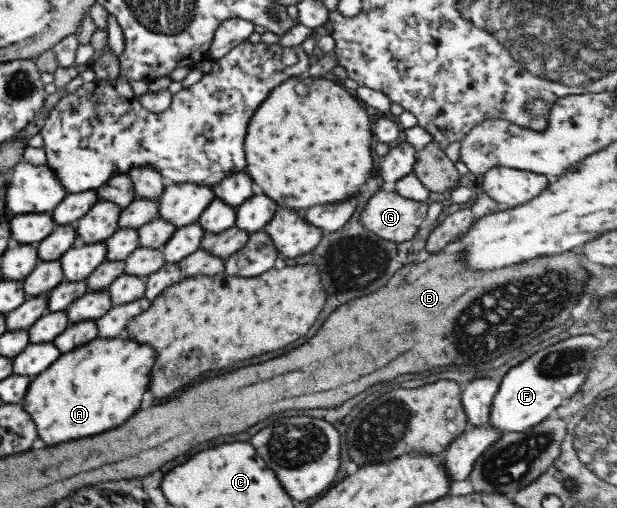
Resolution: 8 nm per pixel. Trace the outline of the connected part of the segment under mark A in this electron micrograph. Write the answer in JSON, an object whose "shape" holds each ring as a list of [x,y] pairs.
{"shape":[[[94,338],[92,342],[70,350],[68,354],[60,354],[46,370],[31,378],[26,394],[22,399],[24,412],[32,418],[36,426],[38,438],[44,441],[45,445],[52,446],[62,441],[75,441],[92,434],[113,429],[120,426],[134,414],[138,408],[142,394],[148,386],[148,370],[154,362],[154,352],[146,344],[136,344],[132,340],[102,340]]]}

